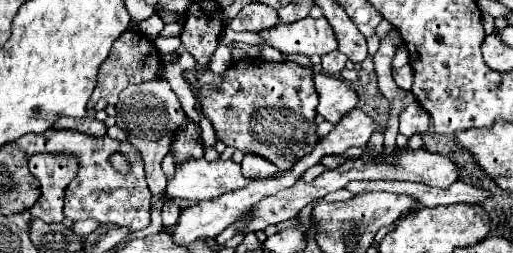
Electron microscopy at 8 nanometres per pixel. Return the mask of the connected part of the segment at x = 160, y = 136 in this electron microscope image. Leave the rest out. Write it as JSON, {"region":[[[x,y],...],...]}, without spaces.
{"region":[[[165,79],[147,81],[139,85],[129,85],[119,101],[117,101],[117,125],[127,133],[127,139],[141,151],[145,163],[146,181],[153,195],[161,195],[165,191],[167,179],[161,171],[161,161],[169,153],[171,133],[183,127],[183,109],[177,95],[171,91]]]}

